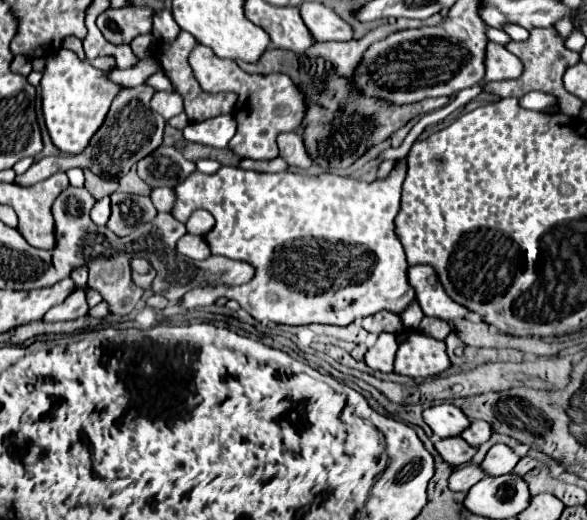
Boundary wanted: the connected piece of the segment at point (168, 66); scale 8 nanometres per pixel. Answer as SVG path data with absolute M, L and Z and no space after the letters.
M181 31L173 43L159 41L155 45L155 53L153 55L157 57L157 61L159 61L165 77L171 81L173 89L183 97L183 101L185 101L185 113L187 113L189 121L205 121L205 119L211 119L211 117L217 117L217 115L227 115L227 113L233 111L237 95L235 93L217 93L217 95L203 93L203 89L199 87L199 83L193 79L193 71L191 71L191 67L187 63L187 57L189 57L189 53L191 53L191 49L195 45L197 45L197 41L193 39L193 35L187 33L187 31Z

